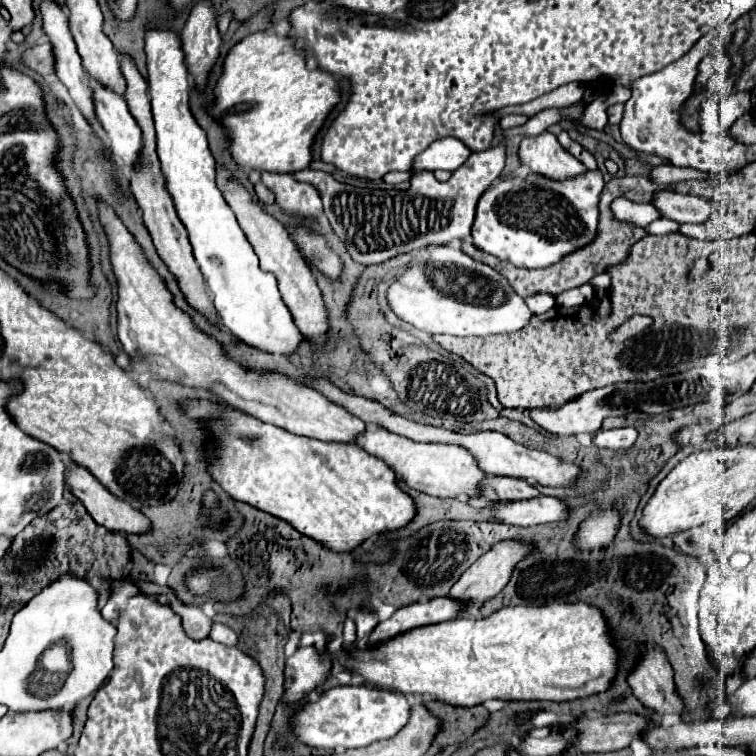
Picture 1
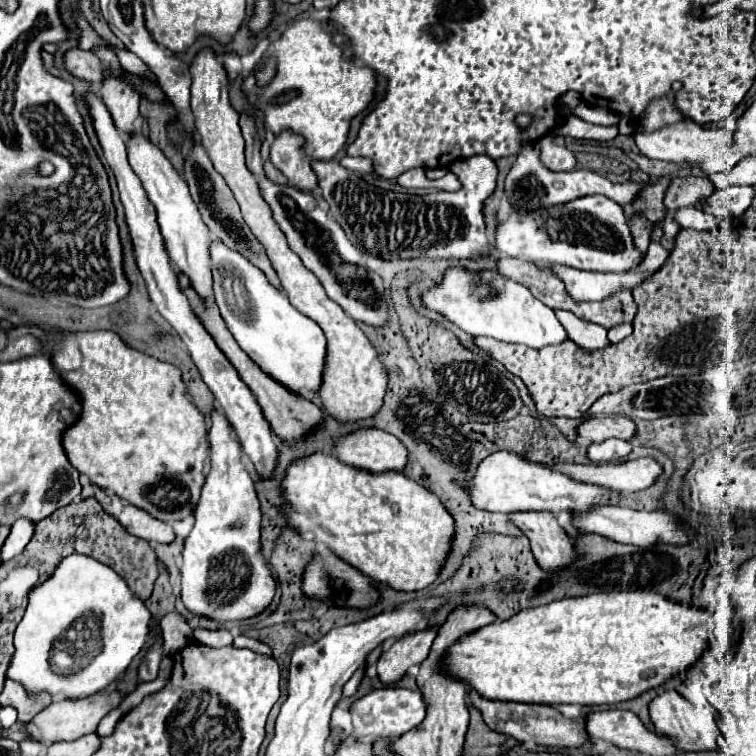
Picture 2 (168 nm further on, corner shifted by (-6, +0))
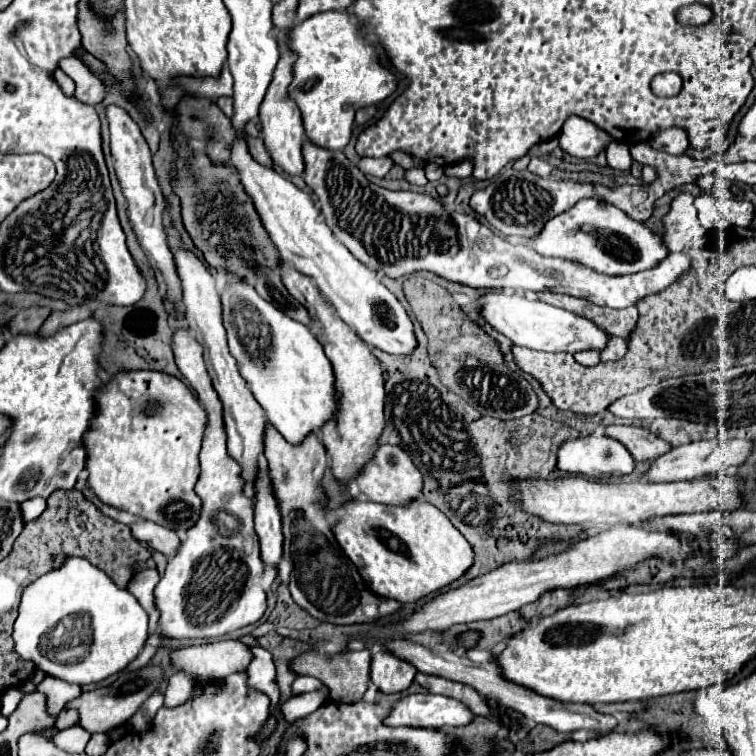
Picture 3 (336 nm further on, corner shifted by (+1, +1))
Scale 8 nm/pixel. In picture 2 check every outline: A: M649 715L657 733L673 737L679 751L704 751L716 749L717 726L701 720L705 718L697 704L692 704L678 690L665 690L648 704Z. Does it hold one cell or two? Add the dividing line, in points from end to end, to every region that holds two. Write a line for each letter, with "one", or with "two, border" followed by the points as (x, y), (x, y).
A: one

